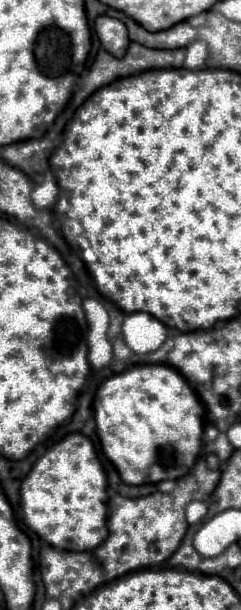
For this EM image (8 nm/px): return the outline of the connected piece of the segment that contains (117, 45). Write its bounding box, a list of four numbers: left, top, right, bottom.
[94,16,130,58]

